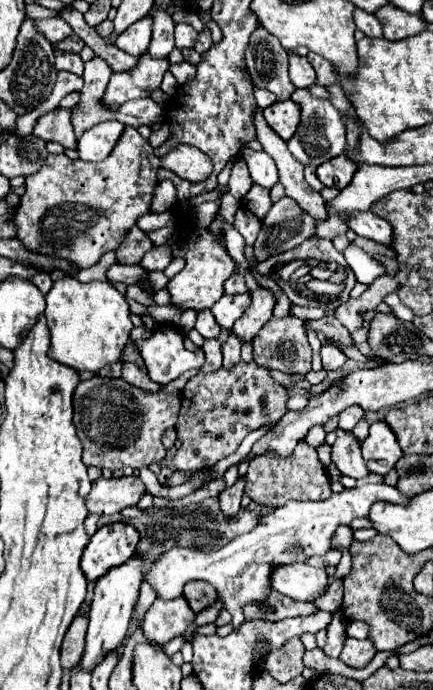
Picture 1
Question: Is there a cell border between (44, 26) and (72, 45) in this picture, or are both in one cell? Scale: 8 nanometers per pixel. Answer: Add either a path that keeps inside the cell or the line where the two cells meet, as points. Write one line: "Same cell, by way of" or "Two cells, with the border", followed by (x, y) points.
Two cells, with the border (53, 44), (58, 43), (58, 41), (62, 42), (65, 38), (68, 38), (68, 35), (74, 36)

